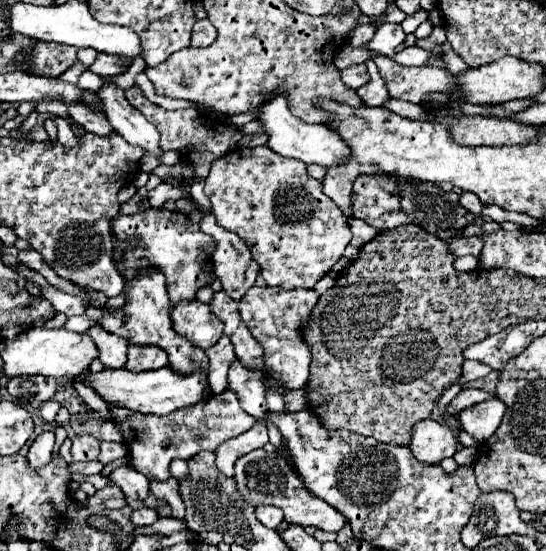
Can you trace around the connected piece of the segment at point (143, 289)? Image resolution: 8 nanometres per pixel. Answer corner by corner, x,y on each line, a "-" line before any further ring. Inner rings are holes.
145,270
143,274
139,274
139,278
135,282
127,282
125,284
125,292
129,296
129,302
119,308
115,314
103,314
101,318
87,318
87,316
73,316
67,320
65,328
67,330
75,330
75,332
87,332
87,328
99,324
103,330
123,336
125,340
129,340
129,344
135,346
159,346
161,350
167,352
169,358
169,368
175,370
177,374
193,374
197,370
201,372
209,372
209,358
205,356
205,352
201,348
195,348
191,342
187,342
187,338
179,336
173,330
171,324
171,304
167,298
167,290
165,290
165,278
161,270

